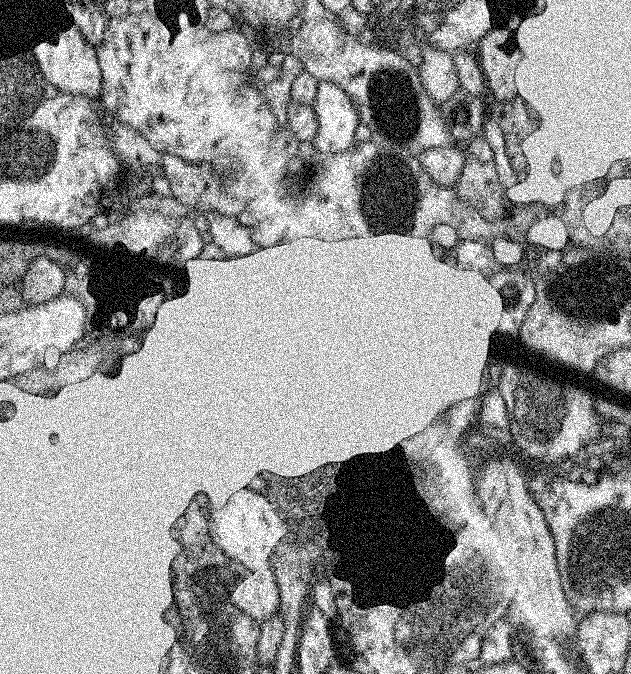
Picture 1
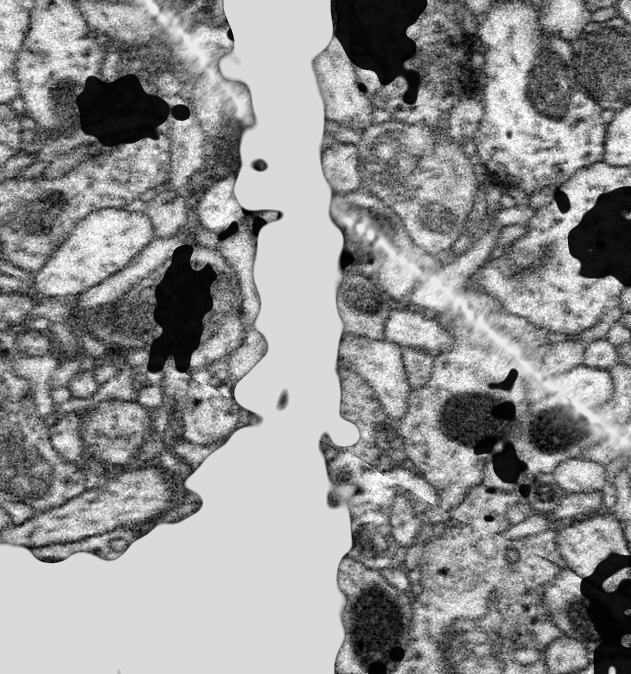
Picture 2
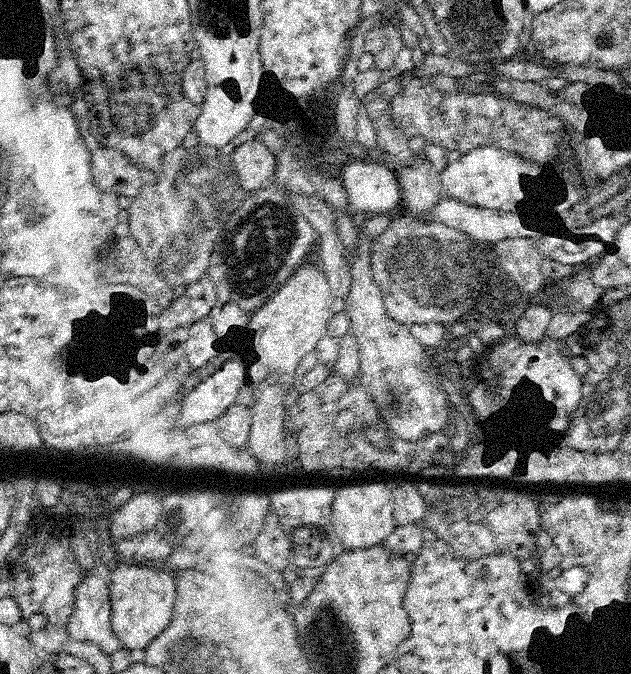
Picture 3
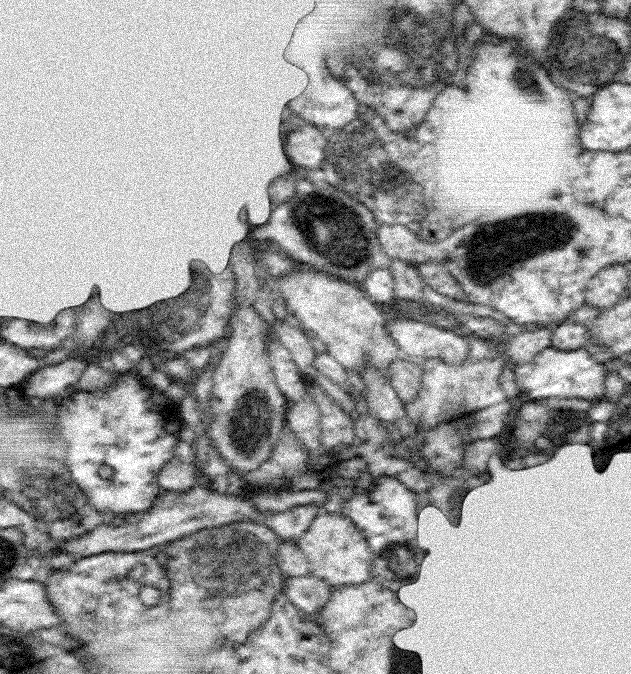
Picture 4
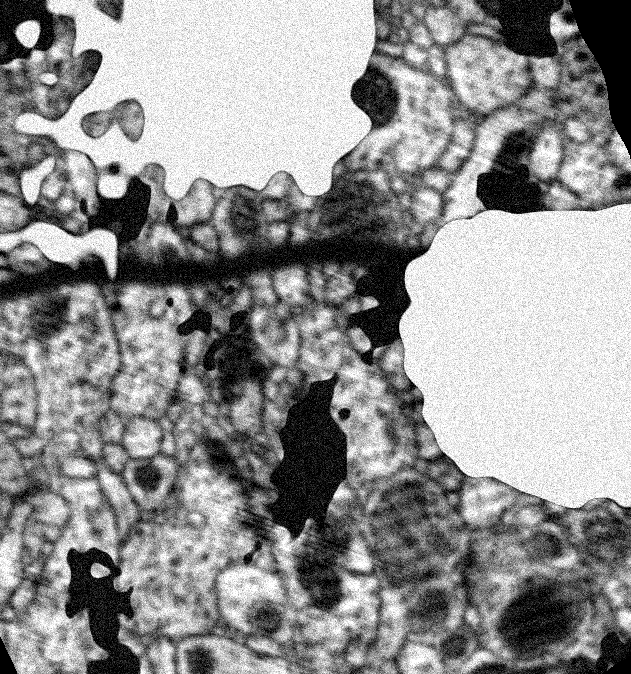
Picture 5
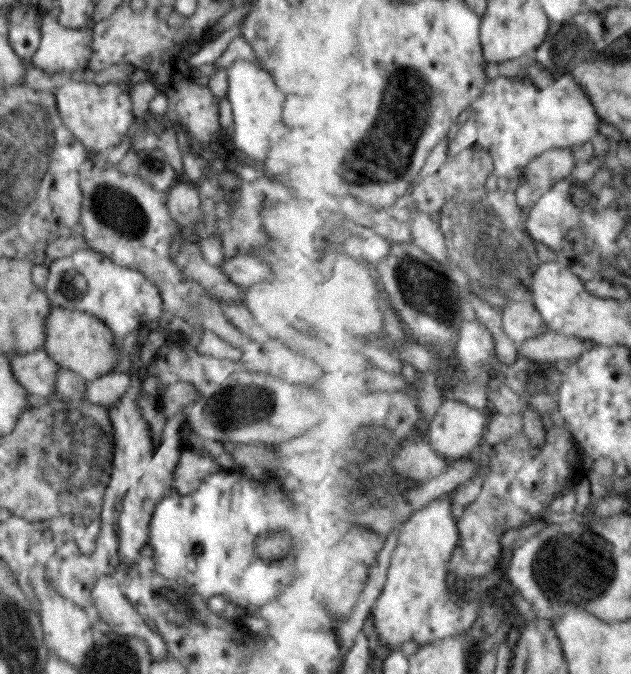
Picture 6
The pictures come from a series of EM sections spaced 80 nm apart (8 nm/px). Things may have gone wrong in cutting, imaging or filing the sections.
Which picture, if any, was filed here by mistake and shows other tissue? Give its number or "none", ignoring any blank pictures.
5

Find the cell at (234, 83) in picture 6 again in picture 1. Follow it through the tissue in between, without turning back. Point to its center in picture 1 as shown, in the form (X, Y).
(335, 116)

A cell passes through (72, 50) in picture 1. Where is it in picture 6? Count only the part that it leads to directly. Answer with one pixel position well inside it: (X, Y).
(513, 24)

